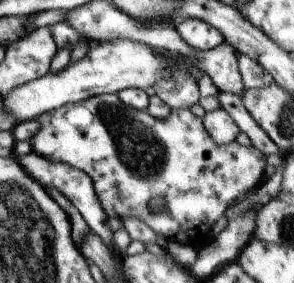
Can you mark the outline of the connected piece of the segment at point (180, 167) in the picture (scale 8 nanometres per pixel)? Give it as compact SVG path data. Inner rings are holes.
M106 93L93 96L82 102L67 104L65 107L42 115L38 119L38 122L41 123L41 128L39 128L39 132L29 140L32 152L40 155L43 159L58 161L59 163L68 163L70 166L75 166L81 171L84 171L92 179L96 198L99 200L99 203L108 218L116 216L123 221L129 217L135 217L135 219L141 220L144 224L147 224L147 226L149 226L156 234L164 236L167 241L191 245L195 248L201 246L204 239L211 234L213 224L215 225L219 219L224 218L224 212L228 207L235 204L235 198L247 191L256 192L265 181L265 155L251 145L244 146L238 144L236 141L229 143L215 143L211 139L211 136L204 130L202 118L194 116L188 109L171 109L170 114L165 119L155 119L146 111L135 111L124 106L118 100L116 94ZM158 196L165 198L168 203L168 210L166 213L153 214L148 210L149 200Z

